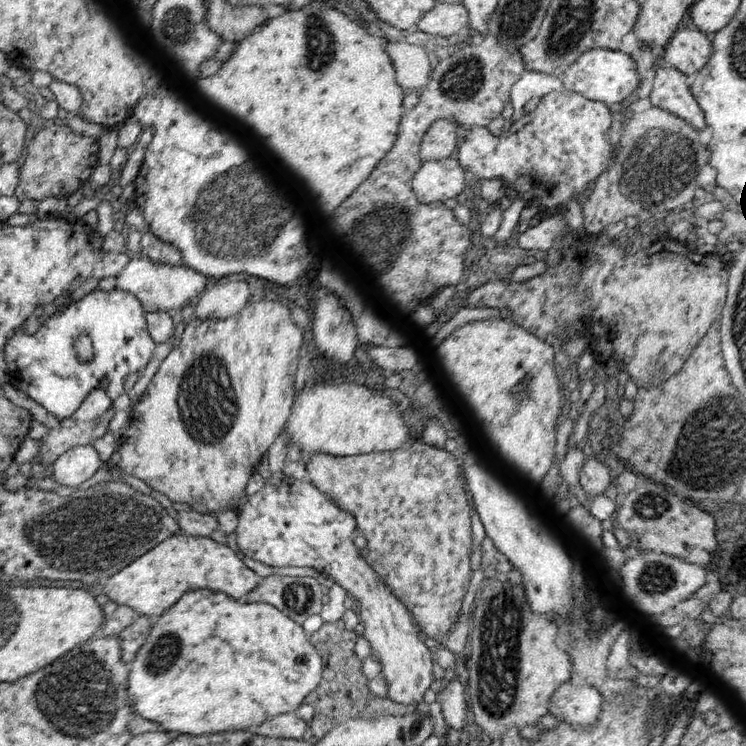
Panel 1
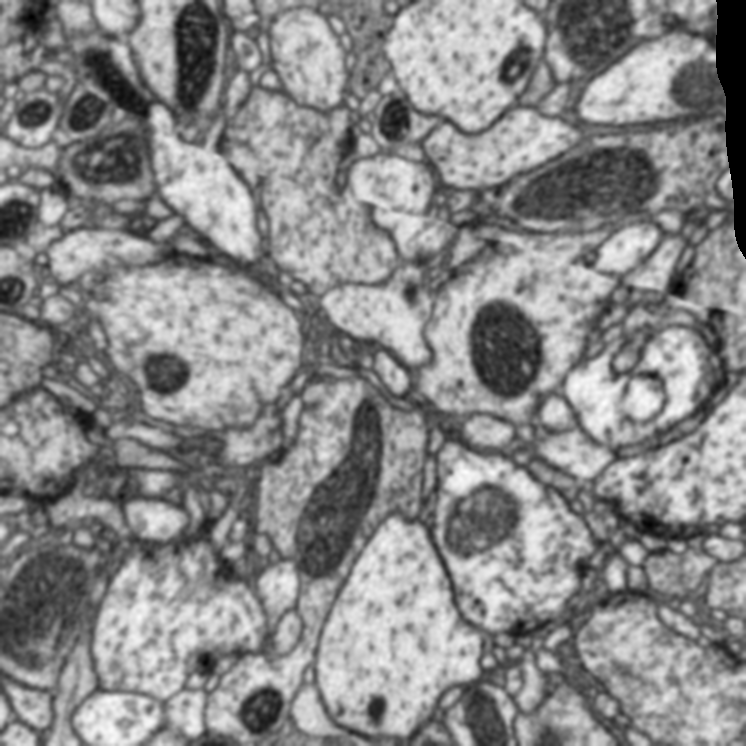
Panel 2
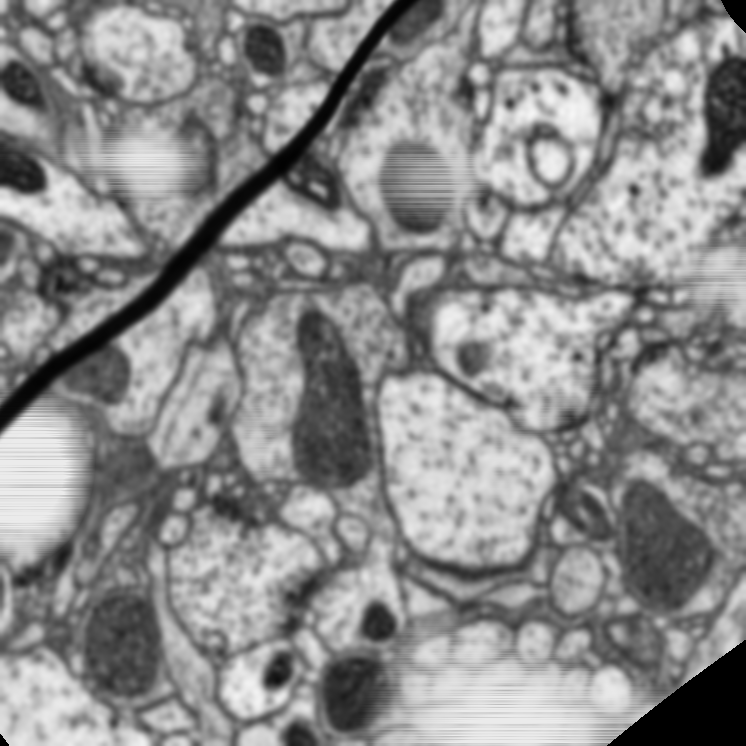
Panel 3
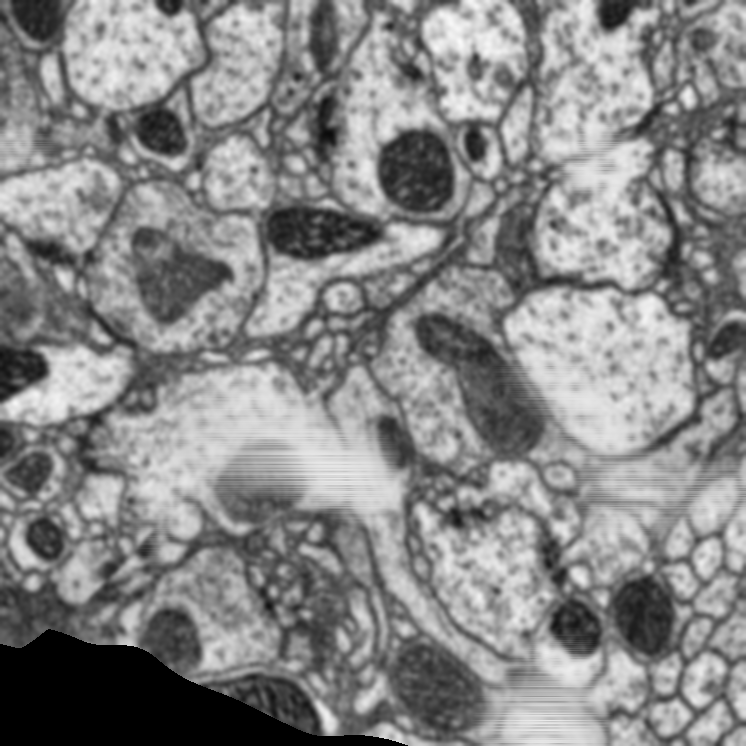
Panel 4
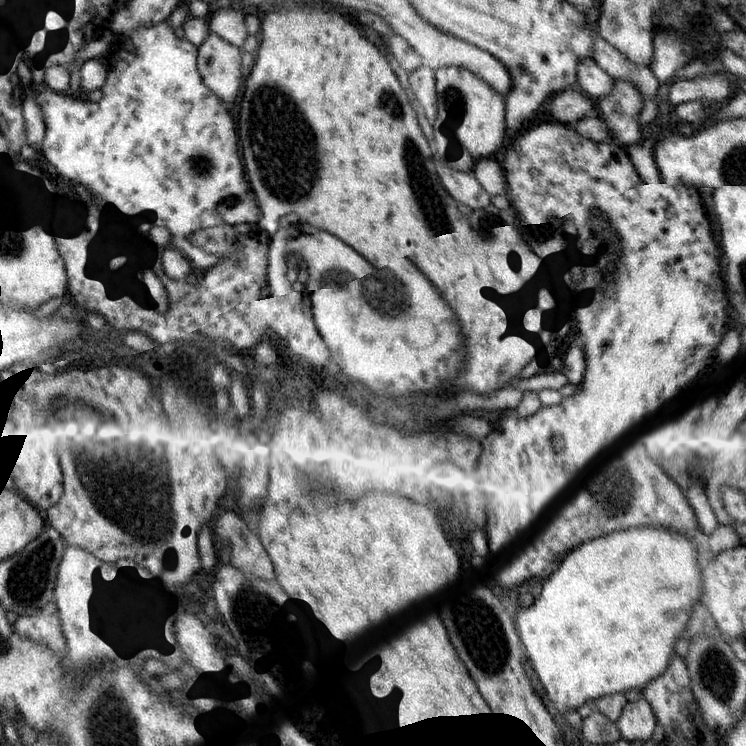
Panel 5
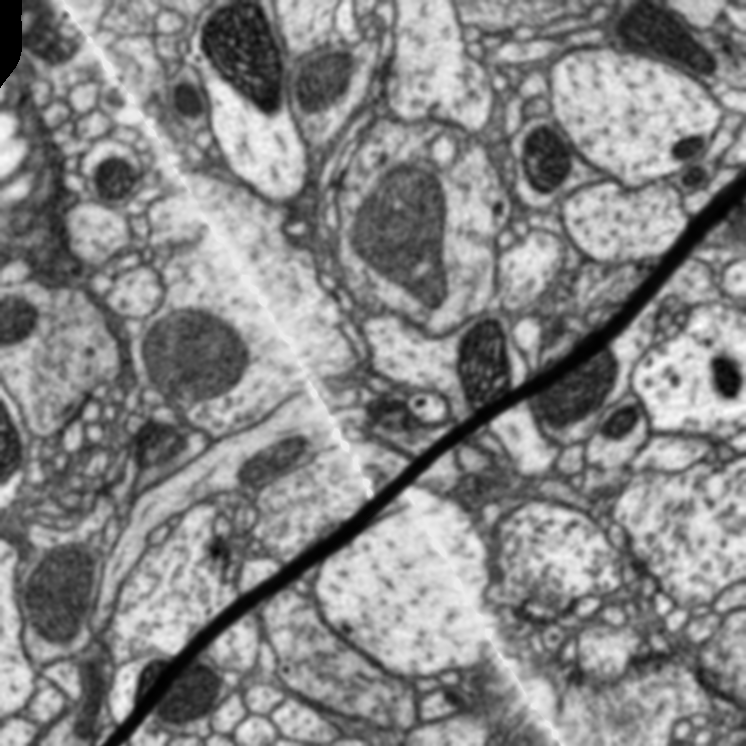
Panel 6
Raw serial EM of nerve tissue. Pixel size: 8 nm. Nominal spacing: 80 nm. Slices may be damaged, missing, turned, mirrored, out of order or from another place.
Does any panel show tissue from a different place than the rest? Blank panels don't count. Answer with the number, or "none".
5

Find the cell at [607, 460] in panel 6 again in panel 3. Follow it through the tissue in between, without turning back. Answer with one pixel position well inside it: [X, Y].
[486, 212]

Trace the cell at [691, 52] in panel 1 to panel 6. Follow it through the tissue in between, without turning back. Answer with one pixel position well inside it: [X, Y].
[50, 705]

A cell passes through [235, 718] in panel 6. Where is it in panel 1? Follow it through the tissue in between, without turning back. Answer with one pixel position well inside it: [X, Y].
[480, 1]

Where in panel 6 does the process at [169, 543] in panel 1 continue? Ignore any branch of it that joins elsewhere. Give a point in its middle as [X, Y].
[643, 226]

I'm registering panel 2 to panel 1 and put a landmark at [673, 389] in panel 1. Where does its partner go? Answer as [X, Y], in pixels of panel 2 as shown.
[3, 380]

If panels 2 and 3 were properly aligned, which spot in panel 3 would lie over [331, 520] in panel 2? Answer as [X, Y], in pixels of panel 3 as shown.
[327, 435]

